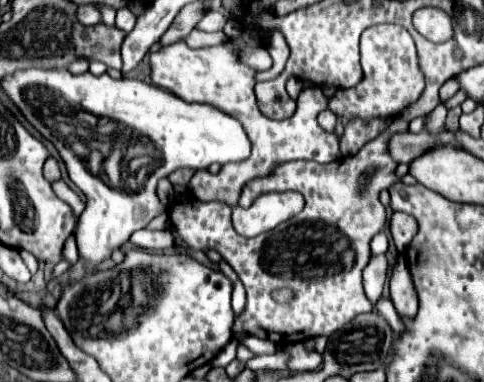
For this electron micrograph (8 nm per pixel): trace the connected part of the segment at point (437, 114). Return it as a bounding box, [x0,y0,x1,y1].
[425,104,447,134]

